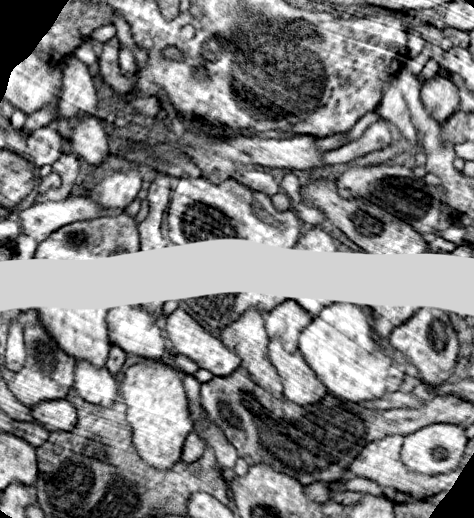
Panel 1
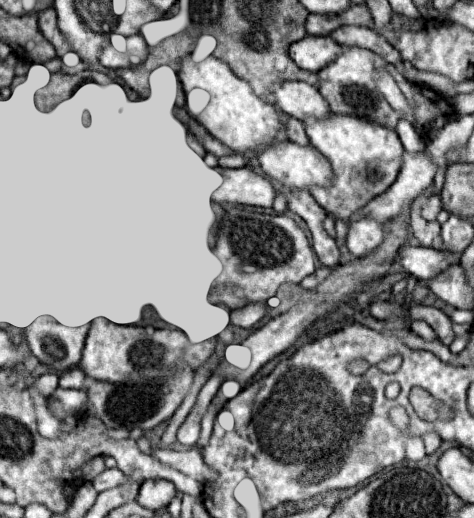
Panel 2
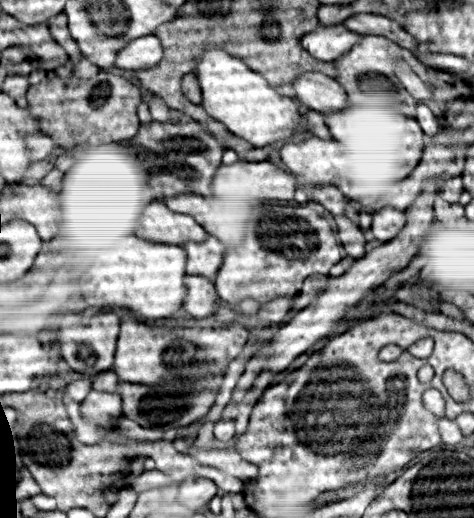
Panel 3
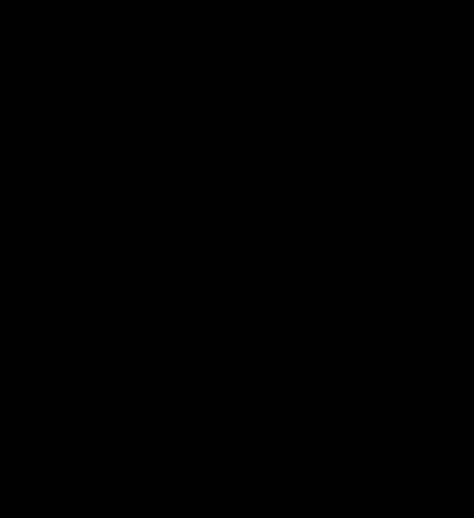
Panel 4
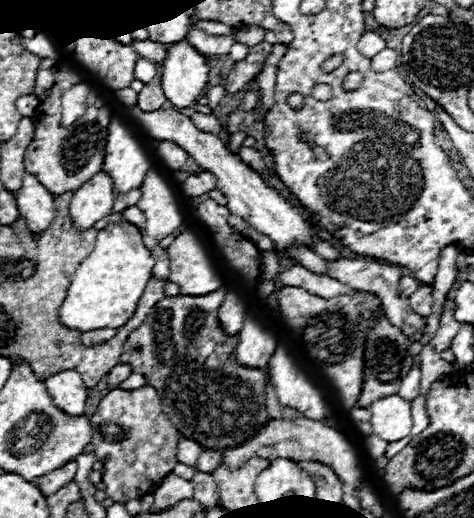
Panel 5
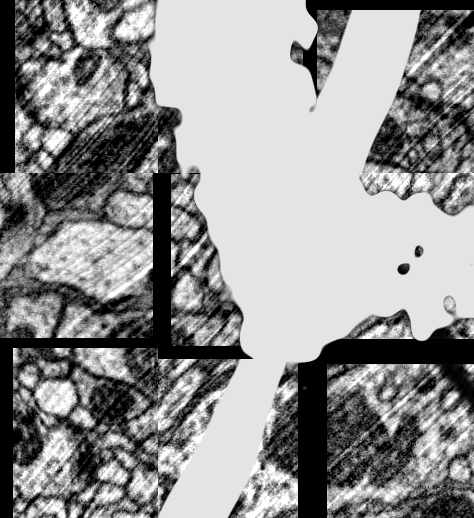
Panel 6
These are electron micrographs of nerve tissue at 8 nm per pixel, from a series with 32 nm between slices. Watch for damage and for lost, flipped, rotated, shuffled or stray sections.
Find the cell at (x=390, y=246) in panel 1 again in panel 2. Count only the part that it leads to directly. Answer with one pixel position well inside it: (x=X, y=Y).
(x=114, y=353)

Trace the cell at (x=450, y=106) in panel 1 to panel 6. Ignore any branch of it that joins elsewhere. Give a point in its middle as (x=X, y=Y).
(x=145, y=483)

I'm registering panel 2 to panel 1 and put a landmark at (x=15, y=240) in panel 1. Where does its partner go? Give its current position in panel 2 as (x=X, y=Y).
(x=424, y=139)

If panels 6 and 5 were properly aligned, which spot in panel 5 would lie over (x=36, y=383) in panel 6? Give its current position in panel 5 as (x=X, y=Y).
(x=382, y=440)

